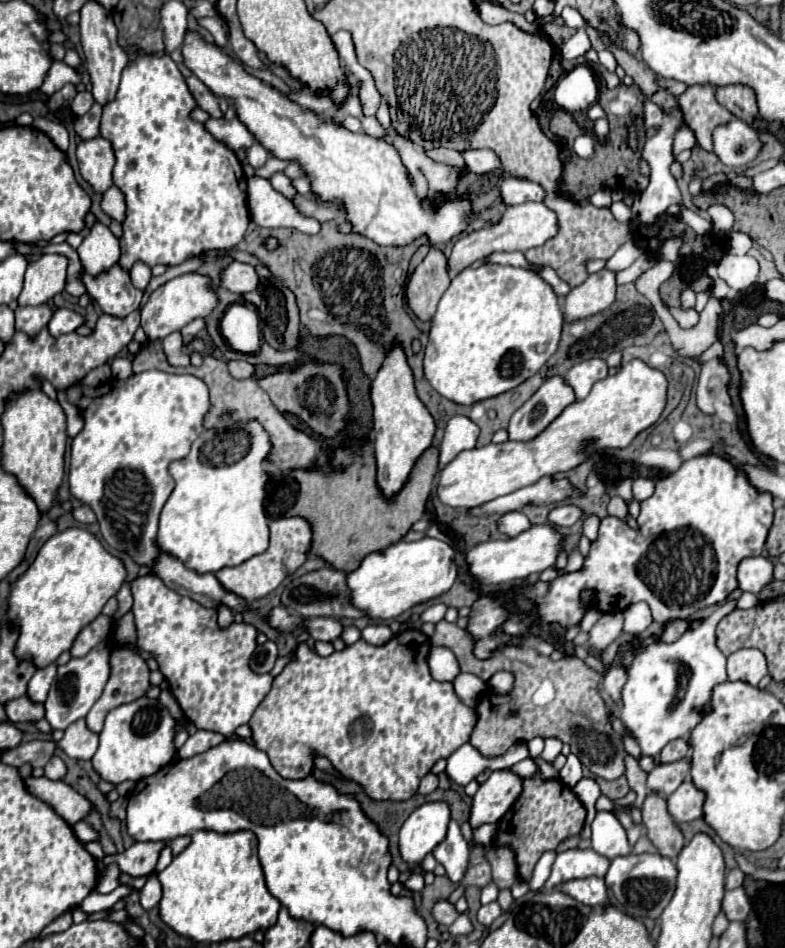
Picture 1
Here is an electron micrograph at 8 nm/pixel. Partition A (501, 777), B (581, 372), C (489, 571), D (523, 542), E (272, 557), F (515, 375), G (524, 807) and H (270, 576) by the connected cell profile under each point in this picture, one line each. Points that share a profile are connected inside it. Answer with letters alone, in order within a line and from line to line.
A
B
C D
E H
F
G

